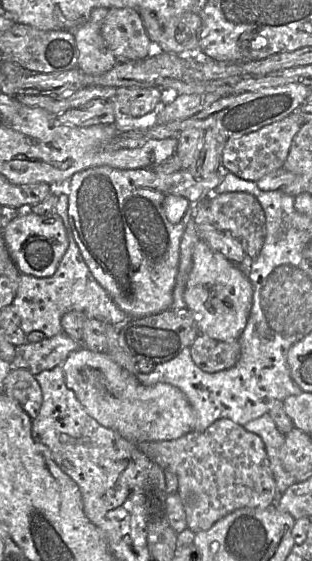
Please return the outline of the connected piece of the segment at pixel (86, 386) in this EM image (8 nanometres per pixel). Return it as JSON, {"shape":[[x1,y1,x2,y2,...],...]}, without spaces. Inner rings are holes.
{"shape":[[81,347,68,355,62,363,66,386,71,389,86,412,103,427,109,428,134,443,177,439,194,430,197,417,185,394,167,383,142,385,114,362,106,353,98,353]]}

